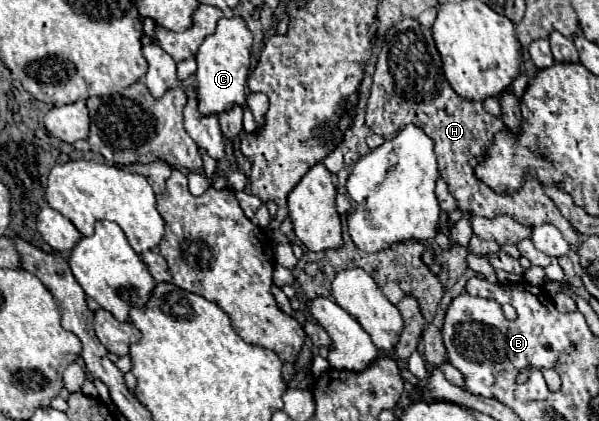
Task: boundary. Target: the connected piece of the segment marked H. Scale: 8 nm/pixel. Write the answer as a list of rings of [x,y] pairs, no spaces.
[[[404,18],[388,28],[382,50],[378,54],[366,108],[366,124],[376,134],[390,140],[410,122],[414,122],[434,140],[440,176],[448,182],[450,192],[456,196],[458,206],[464,212],[486,218],[510,214],[520,224],[532,228],[540,224],[554,224],[570,244],[580,240],[568,220],[562,218],[554,202],[542,192],[542,186],[534,180],[534,176],[526,176],[522,188],[514,194],[494,192],[488,184],[482,184],[482,180],[474,176],[474,168],[482,162],[482,158],[488,156],[488,148],[494,142],[494,136],[506,130],[506,126],[502,118],[488,114],[482,102],[464,100],[450,88],[442,72],[442,60],[434,44],[432,30],[426,26],[420,28],[420,22],[414,18]]]

